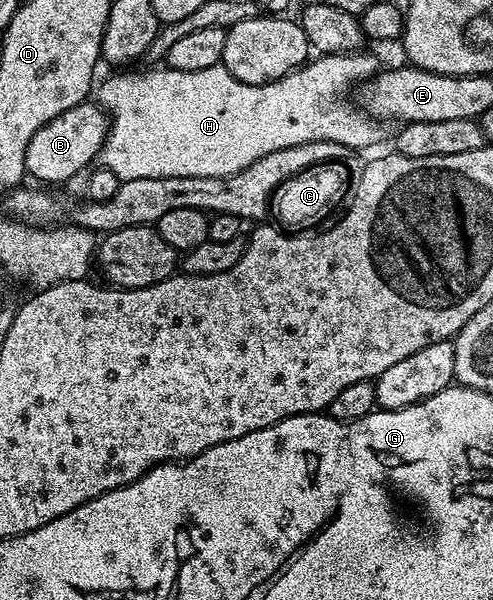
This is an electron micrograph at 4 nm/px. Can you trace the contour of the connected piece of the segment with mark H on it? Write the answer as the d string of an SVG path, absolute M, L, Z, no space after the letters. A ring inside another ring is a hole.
M350 53L347 55L317 55L310 58L305 66L298 67L290 75L285 75L282 79L276 79L263 85L247 85L235 77L227 68L220 65L211 69L195 69L195 73L187 73L179 69L171 69L166 66L162 71L135 71L131 75L121 75L125 73L113 73L110 79L105 79L96 84L95 102L102 111L109 117L109 131L105 134L105 143L99 152L100 166L111 169L115 177L121 180L134 179L135 177L215 177L221 175L234 175L247 165L259 161L259 157L267 157L267 153L275 153L279 149L287 149L291 145L303 145L304 143L314 143L315 141L335 141L339 145L350 149L356 147L373 147L381 139L382 124L367 112L361 110L349 99L349 86L360 85L367 79L372 79L379 70L377 59L373 55L366 53Z

